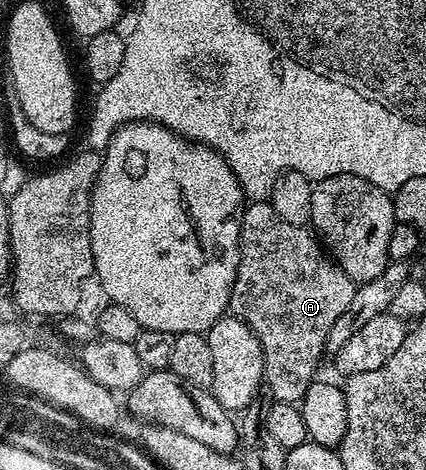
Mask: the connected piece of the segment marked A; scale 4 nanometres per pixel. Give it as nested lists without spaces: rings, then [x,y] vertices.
[[[253,201],[247,205],[247,208],[241,218],[241,258],[237,268],[236,282],[233,283],[233,290],[230,292],[230,307],[231,315],[242,320],[256,334],[258,341],[261,342],[261,350],[264,354],[265,374],[263,376],[269,395],[276,401],[284,401],[289,404],[299,403],[307,388],[316,378],[316,368],[320,362],[321,356],[325,355],[328,333],[332,329],[332,325],[340,318],[349,308],[350,302],[356,292],[356,285],[353,280],[344,274],[343,270],[321,244],[321,241],[315,236],[315,233],[308,229],[305,225],[285,222],[284,218],[277,214],[272,208],[269,201]]]

